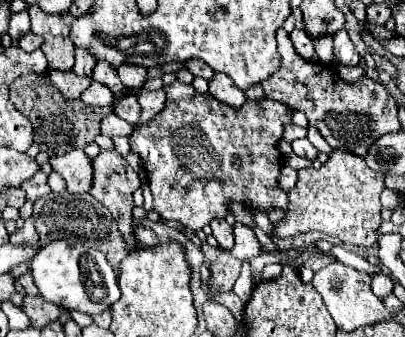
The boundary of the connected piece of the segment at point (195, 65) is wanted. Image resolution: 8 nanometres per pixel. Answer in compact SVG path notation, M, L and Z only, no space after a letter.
M191 59L191 61L187 61L185 63L185 67L195 75L195 77L203 77L205 81L209 81L211 79L211 75L215 73L207 63L203 63L201 59Z

